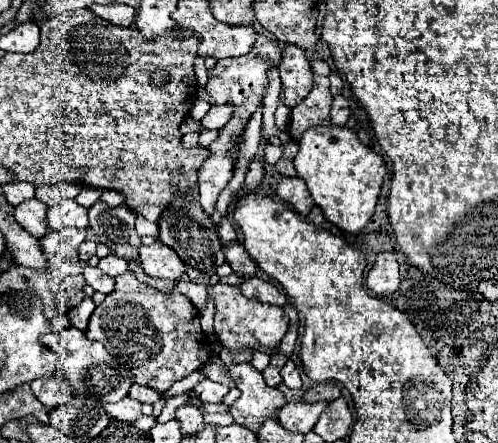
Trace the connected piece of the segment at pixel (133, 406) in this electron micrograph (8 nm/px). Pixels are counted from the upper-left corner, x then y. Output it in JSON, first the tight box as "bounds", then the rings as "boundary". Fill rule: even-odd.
{"bounds":[105,398,141,422],"boundary":[[[123,398],[123,400],[115,402],[115,404],[105,404],[105,412],[113,420],[133,422],[135,418],[141,416],[141,402],[131,400],[131,398]]]}

